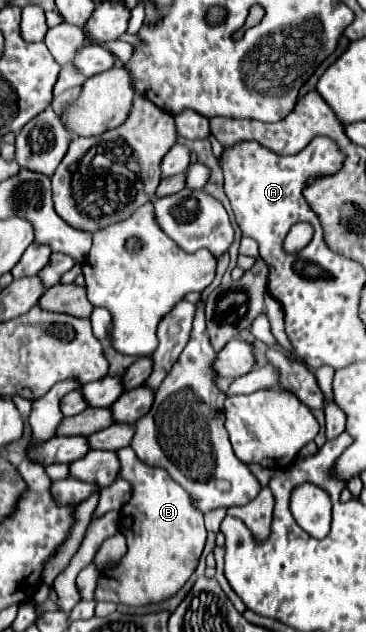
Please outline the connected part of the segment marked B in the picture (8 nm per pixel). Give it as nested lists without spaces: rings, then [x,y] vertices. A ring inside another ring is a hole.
[[[131,448],[117,450],[121,478],[131,484],[131,500],[121,508],[119,532],[127,538],[125,556],[107,570],[101,570],[95,590],[97,602],[125,606],[147,606],[175,596],[197,568],[205,546],[203,514],[193,508],[191,496],[163,468],[143,464]]]

